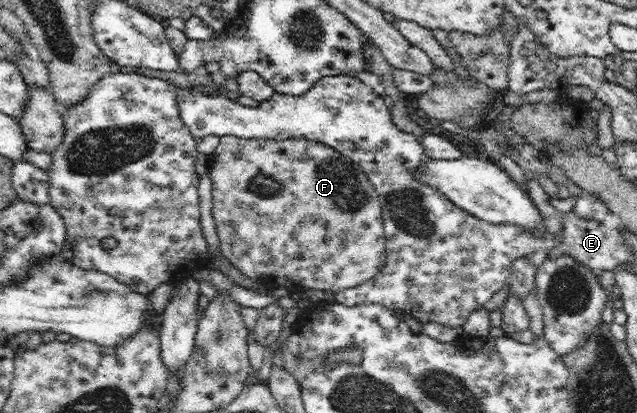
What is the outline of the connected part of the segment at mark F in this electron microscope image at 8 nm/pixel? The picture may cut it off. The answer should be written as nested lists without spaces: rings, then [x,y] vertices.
[[[236,136],[219,137],[218,147],[209,156],[210,176],[212,182],[213,208],[211,210],[217,235],[220,239],[221,253],[244,275],[253,281],[258,279],[276,279],[276,287],[286,286],[288,289],[300,285],[304,289],[321,289],[329,295],[337,294],[344,289],[356,287],[372,279],[386,265],[385,233],[378,192],[368,179],[360,164],[338,150],[324,143],[300,139],[248,139]]]

